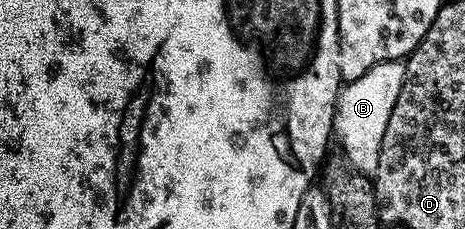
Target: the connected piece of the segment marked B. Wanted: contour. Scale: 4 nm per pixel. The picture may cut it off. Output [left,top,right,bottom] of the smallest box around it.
[334,61,406,175]

